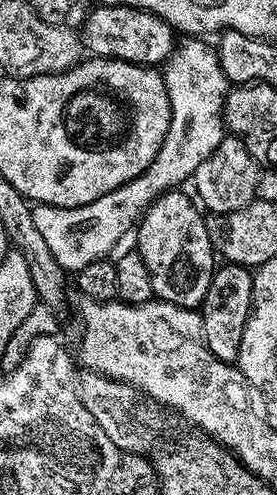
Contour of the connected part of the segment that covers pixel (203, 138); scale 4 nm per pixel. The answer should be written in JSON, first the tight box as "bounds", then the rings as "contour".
{"bounds":[33,36,232,272],"contour":[[[190,36],[179,41],[164,63],[164,77],[170,101],[168,136],[156,152],[156,160],[140,176],[128,180],[120,188],[92,200],[80,208],[33,207],[36,229],[48,244],[56,260],[67,272],[77,272],[84,264],[107,257],[110,249],[121,240],[122,234],[135,229],[136,223],[146,213],[156,198],[166,191],[181,187],[182,181],[193,179],[200,164],[212,156],[213,150],[224,137],[222,105],[232,83],[224,76],[217,49],[209,41]]]}

